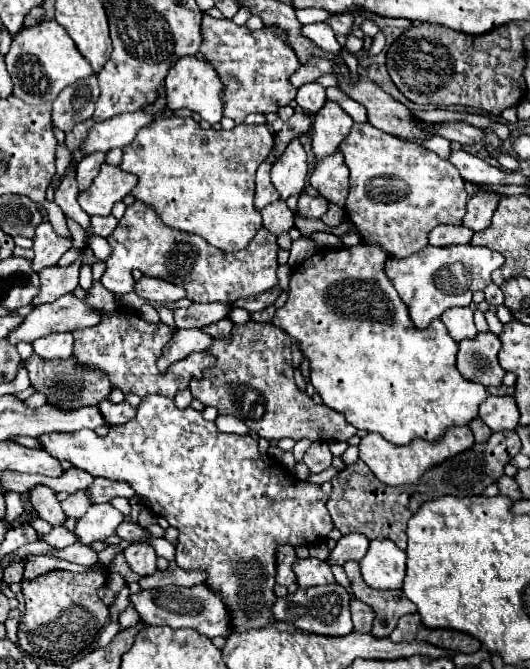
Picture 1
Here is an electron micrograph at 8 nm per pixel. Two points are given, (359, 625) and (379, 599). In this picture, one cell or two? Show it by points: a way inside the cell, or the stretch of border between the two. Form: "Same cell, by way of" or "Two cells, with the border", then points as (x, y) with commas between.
Two cells, with the border (353, 599), (359, 600), (360, 602), (367, 604), (374, 611), (375, 618), (370, 633)

